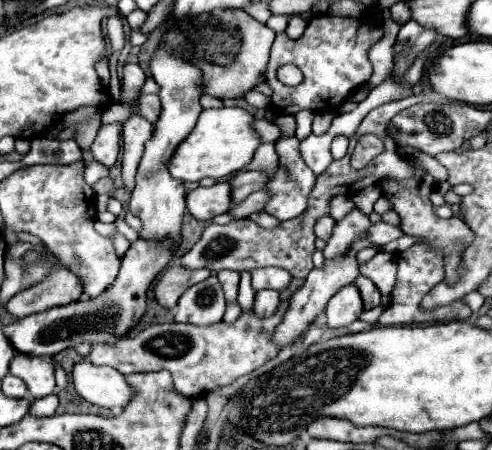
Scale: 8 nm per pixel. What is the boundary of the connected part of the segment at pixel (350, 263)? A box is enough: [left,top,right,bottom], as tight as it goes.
[274,239,368,347]

